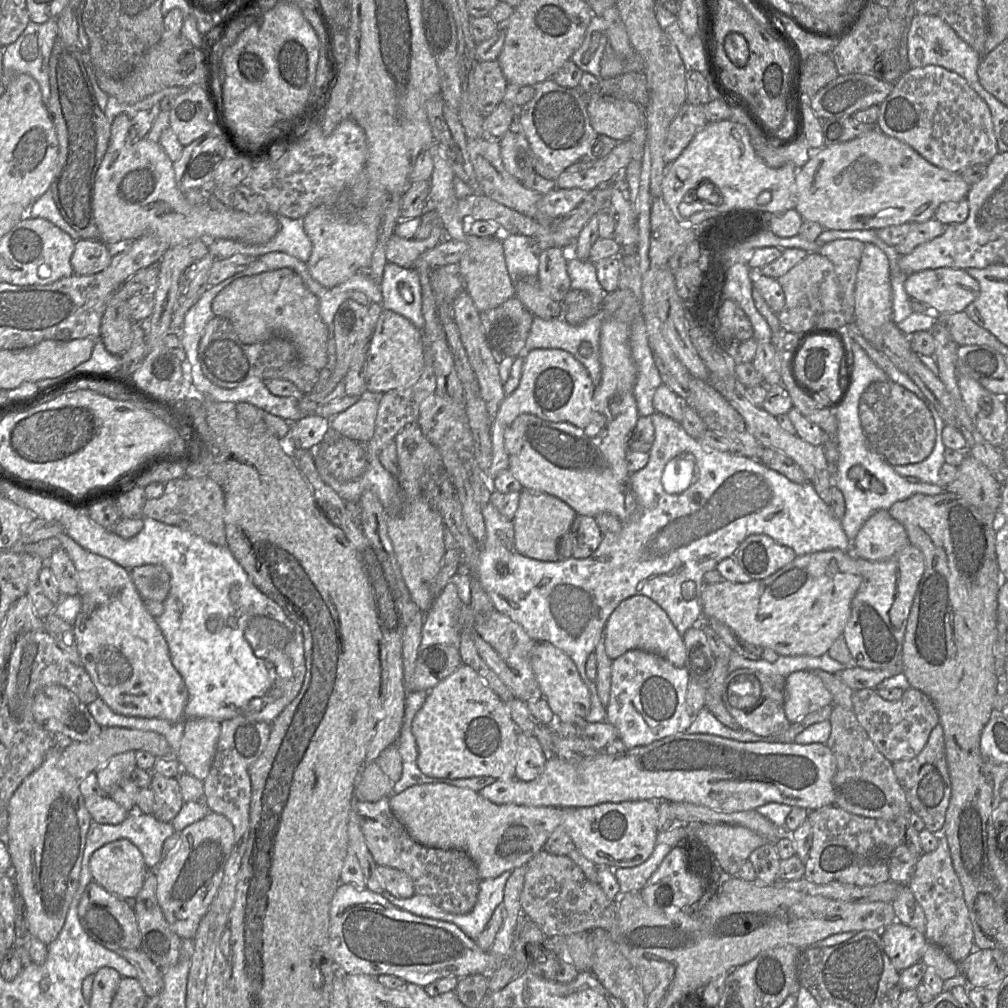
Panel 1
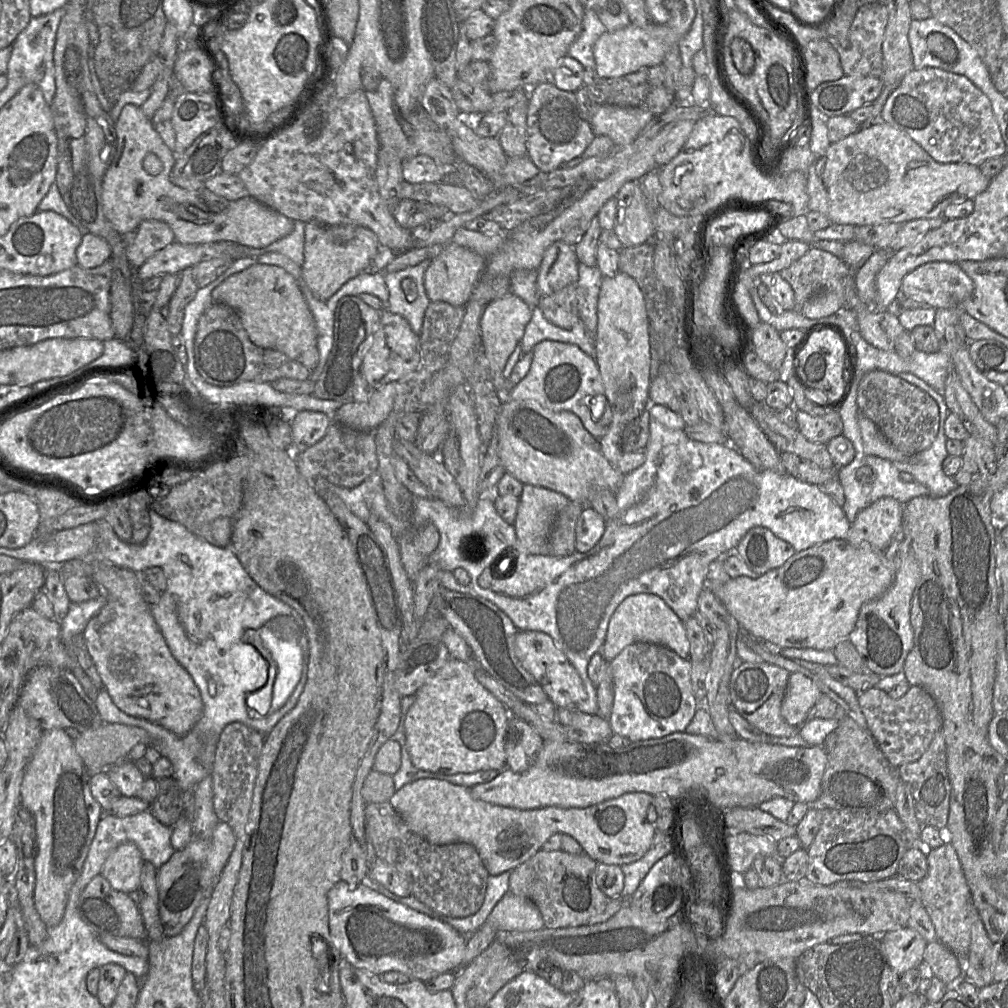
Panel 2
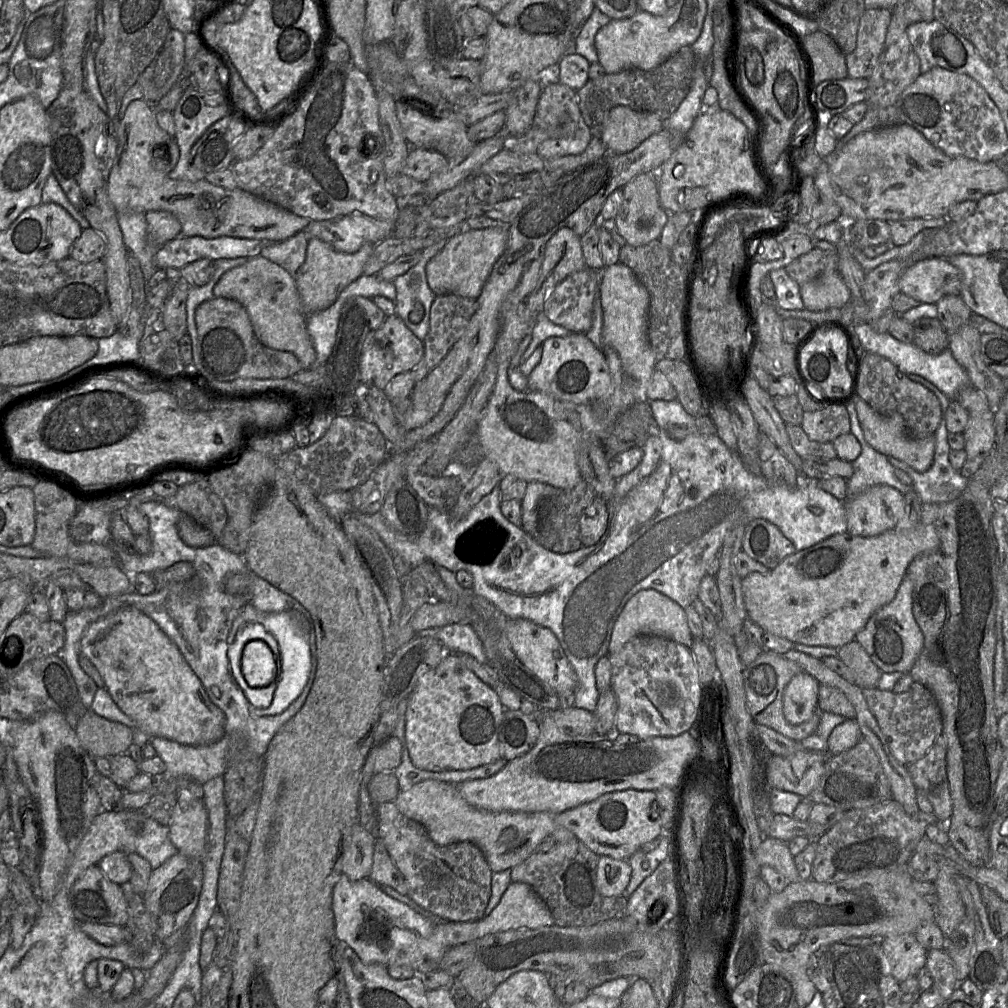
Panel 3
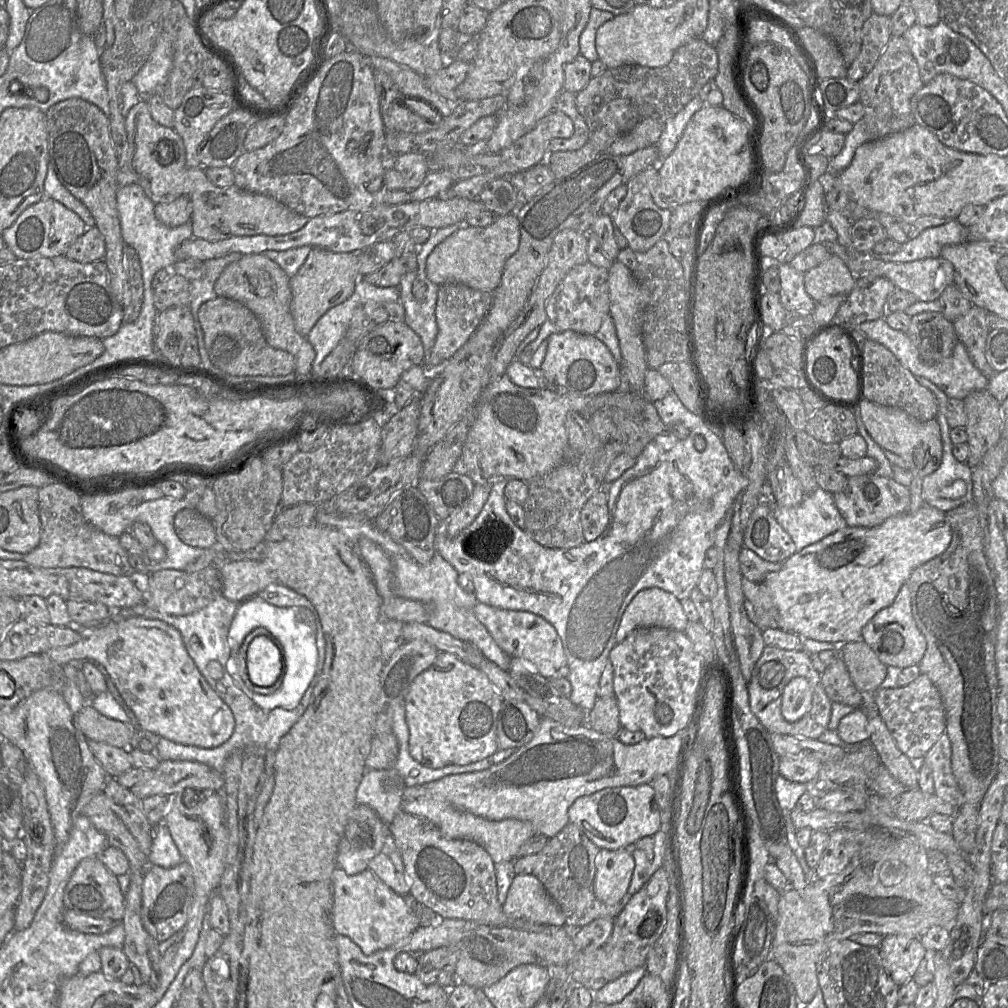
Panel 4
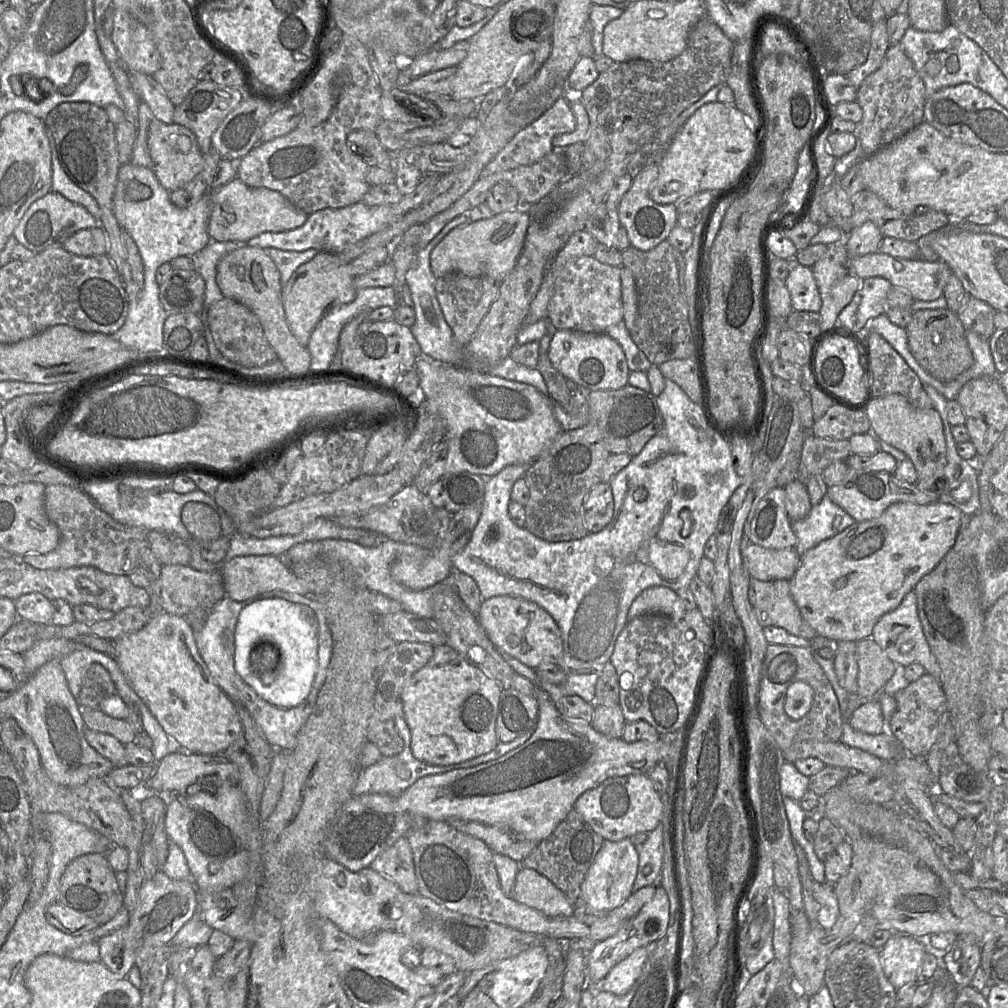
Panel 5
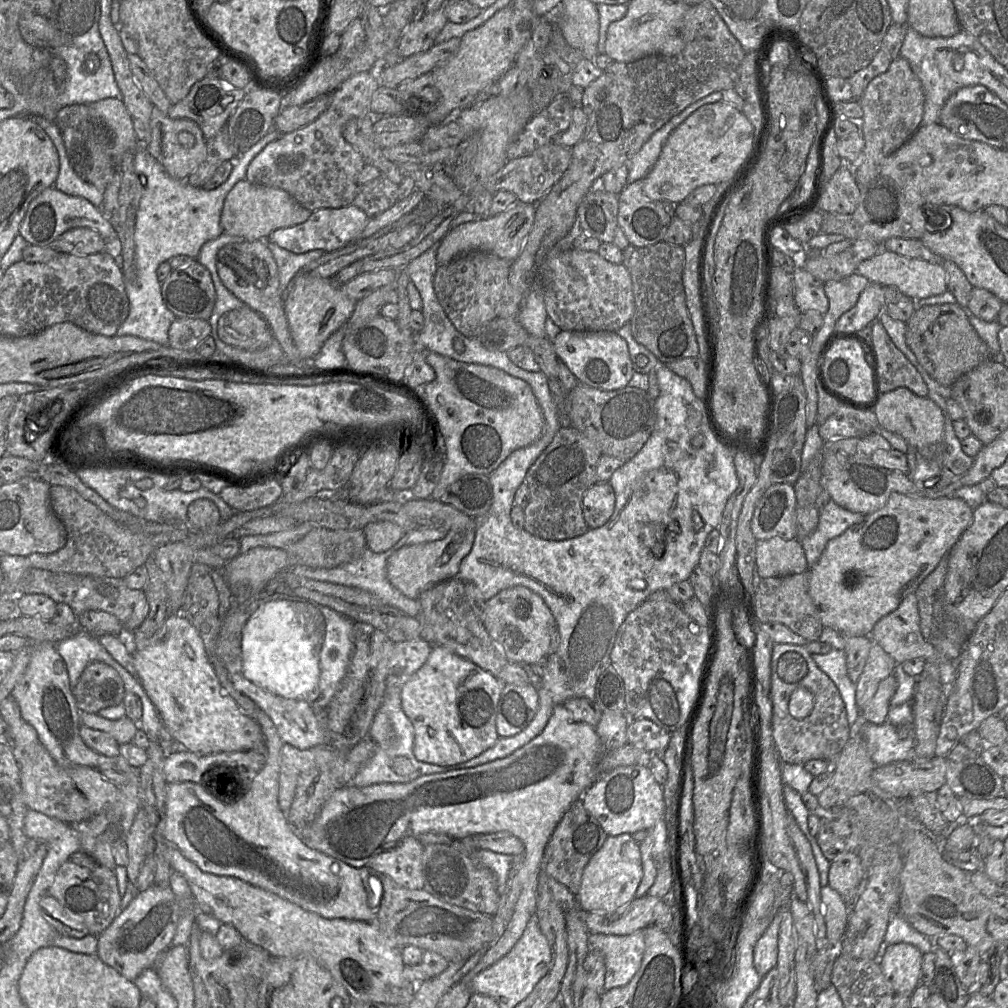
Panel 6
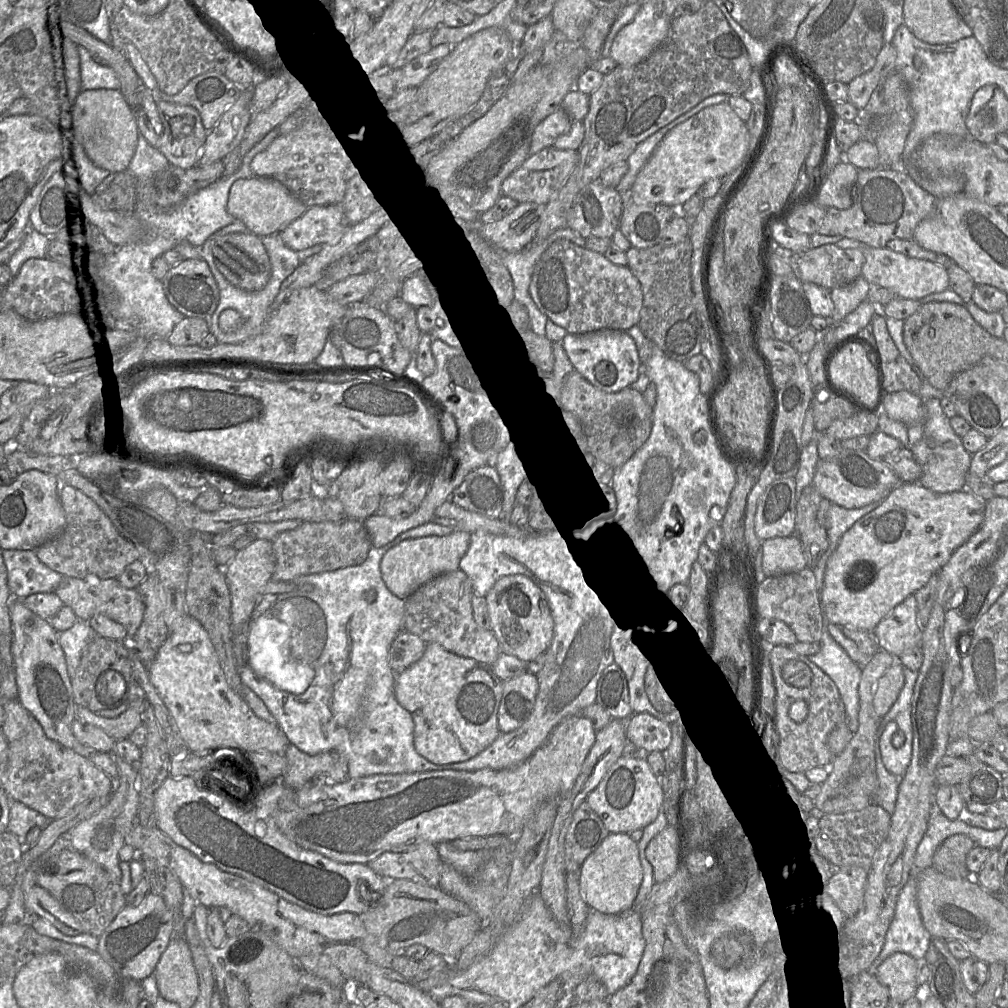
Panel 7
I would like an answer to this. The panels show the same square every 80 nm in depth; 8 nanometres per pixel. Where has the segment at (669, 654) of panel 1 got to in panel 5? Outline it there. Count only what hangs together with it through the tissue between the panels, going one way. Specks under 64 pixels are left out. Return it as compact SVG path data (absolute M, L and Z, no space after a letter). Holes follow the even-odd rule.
M652 586L632 602L627 621L647 614L661 614L672 620L682 620L685 613L686 609L675 591L664 586Z

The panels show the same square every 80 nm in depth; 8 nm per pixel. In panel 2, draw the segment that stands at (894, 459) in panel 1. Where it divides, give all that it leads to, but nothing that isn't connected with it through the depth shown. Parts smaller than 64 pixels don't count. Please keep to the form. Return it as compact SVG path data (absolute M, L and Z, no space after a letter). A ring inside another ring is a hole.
M883 370L868 372L860 381L857 405L859 410L879 427L888 441L908 457L925 451L936 439L940 420L938 404L928 393L898 375Z

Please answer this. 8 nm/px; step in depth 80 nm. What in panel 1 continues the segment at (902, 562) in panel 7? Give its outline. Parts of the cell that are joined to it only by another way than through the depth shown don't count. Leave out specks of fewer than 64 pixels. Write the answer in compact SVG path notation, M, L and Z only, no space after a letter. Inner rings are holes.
M841 550L820 551L802 556L797 556L791 563L787 564L771 576L761 580L752 580L748 583L734 583L723 580L715 584L705 584L701 593L701 604L704 618L714 618L731 628L742 639L755 646L768 647L779 656L821 656L828 652L834 641L842 637L846 624L851 616L851 604L857 591L863 582L859 572L854 554Z

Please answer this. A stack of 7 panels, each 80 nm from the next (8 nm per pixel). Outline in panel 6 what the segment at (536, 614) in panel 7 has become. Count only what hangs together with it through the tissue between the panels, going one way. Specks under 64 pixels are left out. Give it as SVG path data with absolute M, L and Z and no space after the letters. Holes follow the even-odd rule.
M524 586L502 590L486 601L482 623L510 662L532 665L557 650L559 633L554 616L543 599Z

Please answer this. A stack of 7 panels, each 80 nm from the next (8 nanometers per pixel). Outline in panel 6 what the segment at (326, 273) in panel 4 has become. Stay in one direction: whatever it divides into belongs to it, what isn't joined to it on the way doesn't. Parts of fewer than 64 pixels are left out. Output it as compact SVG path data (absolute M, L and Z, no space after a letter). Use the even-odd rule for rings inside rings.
M299 272L283 292L288 328L301 358L312 360L326 340L351 317L358 301L347 296L330 278L318 278Z

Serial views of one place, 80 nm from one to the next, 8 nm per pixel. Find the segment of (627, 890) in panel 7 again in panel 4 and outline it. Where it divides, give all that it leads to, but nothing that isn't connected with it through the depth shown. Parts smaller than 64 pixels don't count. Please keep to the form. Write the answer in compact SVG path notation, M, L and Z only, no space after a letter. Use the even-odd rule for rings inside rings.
M600 849L595 858L595 896L608 904L620 901L627 894L634 866L633 855L627 849Z

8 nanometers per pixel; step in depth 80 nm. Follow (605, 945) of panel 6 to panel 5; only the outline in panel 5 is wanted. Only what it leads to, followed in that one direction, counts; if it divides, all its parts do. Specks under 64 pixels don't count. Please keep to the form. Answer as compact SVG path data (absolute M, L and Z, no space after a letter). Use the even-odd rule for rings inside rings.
M639 947L613 966L599 984L599 989L616 995L624 995L641 975L647 959L647 948Z

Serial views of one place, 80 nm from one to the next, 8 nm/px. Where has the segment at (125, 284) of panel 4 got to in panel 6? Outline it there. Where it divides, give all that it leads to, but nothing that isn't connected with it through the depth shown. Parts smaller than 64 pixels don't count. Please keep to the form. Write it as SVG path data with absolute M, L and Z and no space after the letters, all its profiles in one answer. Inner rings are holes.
M89 104L64 106L57 112L53 121L60 130L69 167L84 181L94 185L103 193L117 171L109 129L94 114Z

